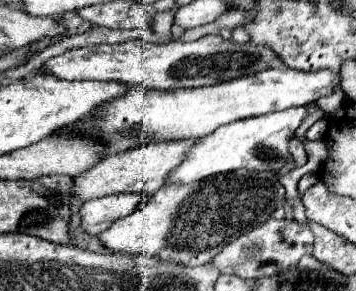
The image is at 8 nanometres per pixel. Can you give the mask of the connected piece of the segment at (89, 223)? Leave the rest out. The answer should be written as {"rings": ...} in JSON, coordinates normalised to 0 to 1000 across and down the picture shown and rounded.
{"rings":[[[306,667],[272,687],[250,687],[228,715],[233,784],[256,804],[295,797],[323,756],[362,742],[385,701],[402,694],[396,667]]]}

